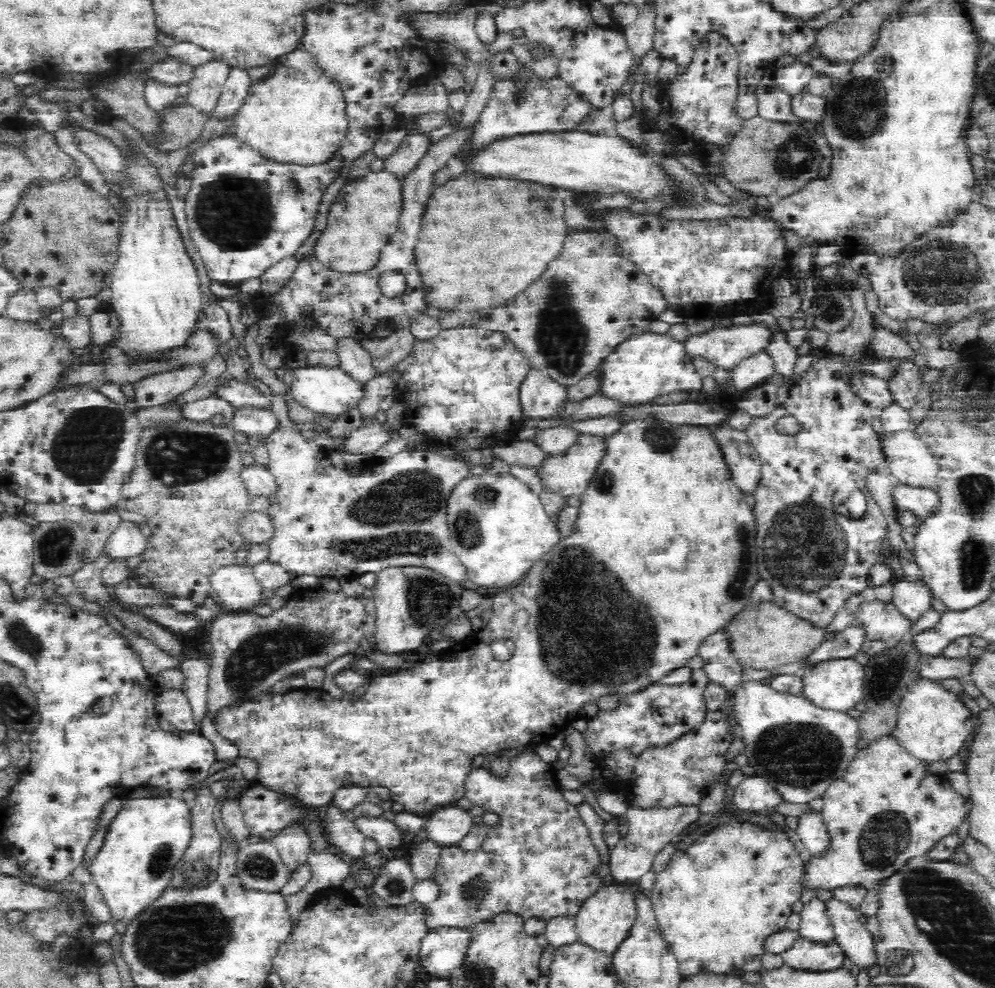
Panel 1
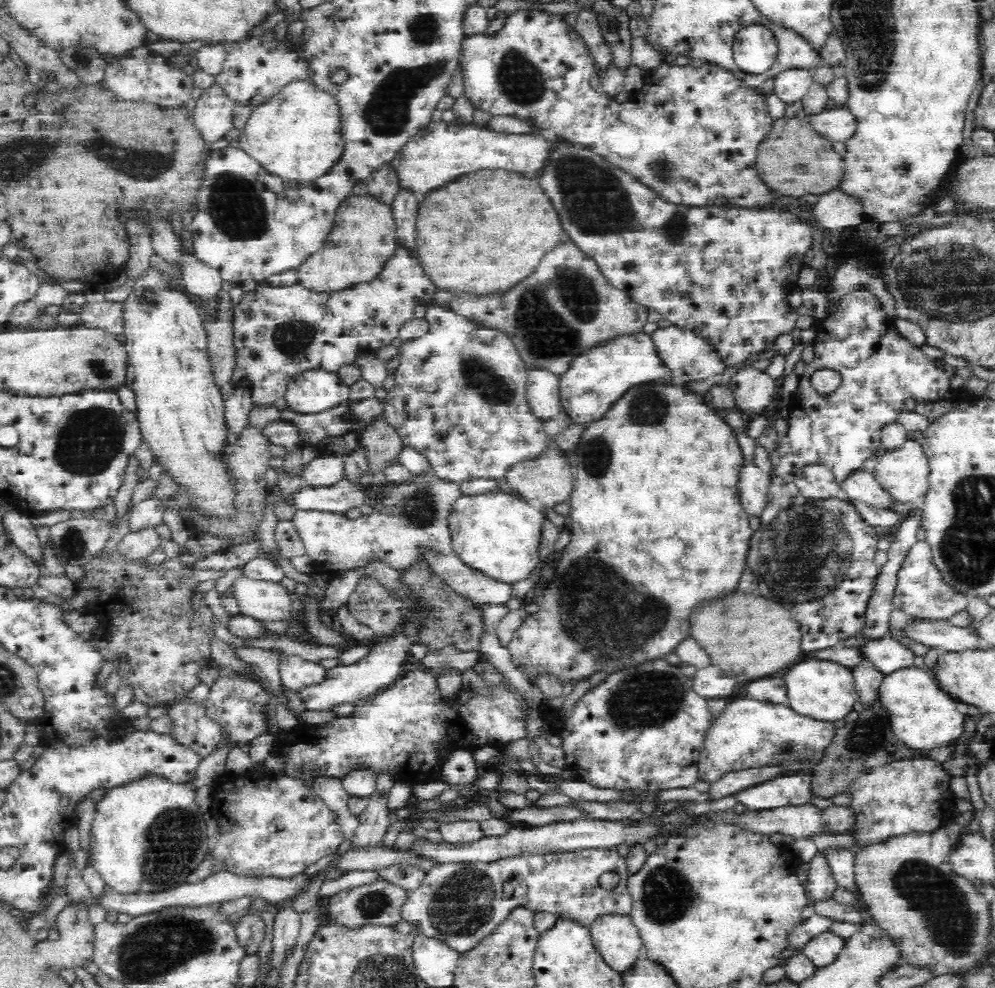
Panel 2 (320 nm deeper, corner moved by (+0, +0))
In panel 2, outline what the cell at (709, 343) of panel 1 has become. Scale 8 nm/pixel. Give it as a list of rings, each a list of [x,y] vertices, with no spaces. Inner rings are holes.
[[[672,325],[668,328],[656,329],[652,332],[651,337],[656,343],[656,351],[658,351],[660,359],[672,371],[671,384],[674,386],[682,388],[694,380],[706,380],[710,376],[722,374],[726,368],[726,361],[720,357],[720,351],[708,339],[697,335],[694,331]]]

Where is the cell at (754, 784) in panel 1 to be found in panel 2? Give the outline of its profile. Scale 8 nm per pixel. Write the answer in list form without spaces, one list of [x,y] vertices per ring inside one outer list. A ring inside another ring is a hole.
[[[812,772],[782,774],[766,782],[750,786],[734,796],[746,810],[772,810],[784,806],[800,806],[811,800]]]

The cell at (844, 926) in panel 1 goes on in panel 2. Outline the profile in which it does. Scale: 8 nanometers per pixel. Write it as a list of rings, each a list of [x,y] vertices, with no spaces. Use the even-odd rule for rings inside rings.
[[[818,851],[810,862],[808,880],[804,885],[807,896],[815,900],[815,902],[822,902],[833,898],[837,882],[832,876],[824,857],[821,856],[821,851]]]

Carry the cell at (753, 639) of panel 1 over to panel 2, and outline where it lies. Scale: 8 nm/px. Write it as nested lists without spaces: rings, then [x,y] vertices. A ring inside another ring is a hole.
[[[732,594],[708,602],[708,606],[700,606],[700,610],[692,614],[692,638],[696,638],[698,646],[708,650],[712,662],[737,683],[766,678],[796,664],[803,652],[800,627],[792,613],[781,604],[754,594]],[[742,620],[744,624],[740,624]]]

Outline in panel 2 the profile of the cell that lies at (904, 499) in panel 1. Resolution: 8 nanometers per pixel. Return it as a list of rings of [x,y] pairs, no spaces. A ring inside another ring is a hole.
[[[862,470],[846,480],[841,490],[848,499],[864,502],[867,506],[876,509],[892,508],[899,502],[876,481],[872,474]]]

